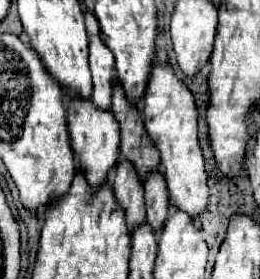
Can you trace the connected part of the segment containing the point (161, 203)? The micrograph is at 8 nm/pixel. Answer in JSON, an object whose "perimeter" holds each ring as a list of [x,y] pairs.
{"perimeter":[[[162,172],[150,174],[150,178],[144,184],[144,200],[146,200],[146,222],[154,232],[160,232],[166,216],[168,216],[168,194],[166,194],[166,182],[162,178]]]}

